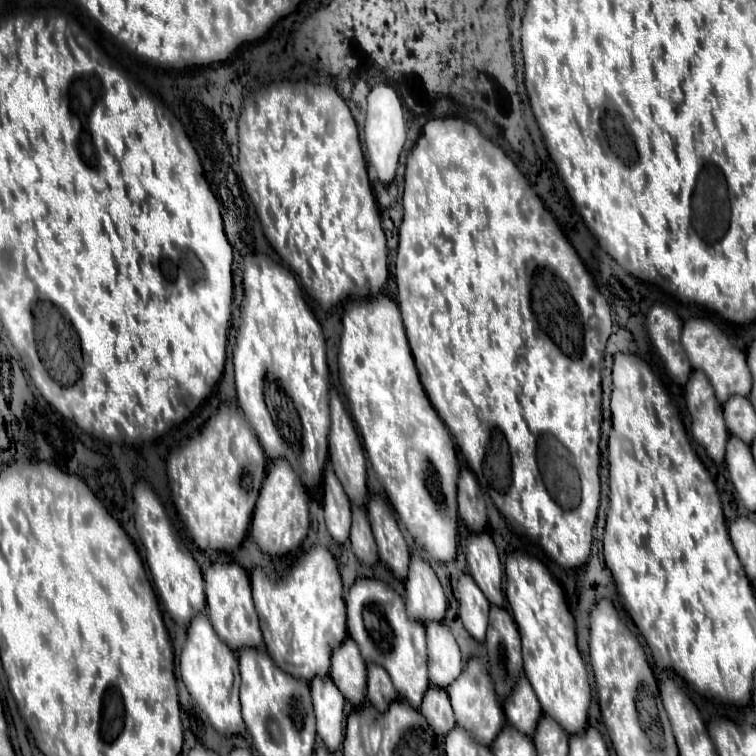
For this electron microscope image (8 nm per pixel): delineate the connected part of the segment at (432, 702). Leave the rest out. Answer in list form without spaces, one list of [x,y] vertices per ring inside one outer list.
[[[429,687],[425,697],[423,697],[423,703],[421,703],[419,711],[423,713],[423,717],[427,717],[427,723],[431,725],[435,735],[443,737],[455,727],[453,709],[451,709],[449,695],[447,695],[445,689]]]

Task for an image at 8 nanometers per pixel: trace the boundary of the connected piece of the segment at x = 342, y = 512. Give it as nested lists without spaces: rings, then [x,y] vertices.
[[[327,465],[323,471],[323,511],[325,511],[325,525],[331,535],[331,539],[339,545],[345,545],[349,541],[349,527],[351,527],[351,503],[339,483],[339,479],[333,473],[333,467]]]

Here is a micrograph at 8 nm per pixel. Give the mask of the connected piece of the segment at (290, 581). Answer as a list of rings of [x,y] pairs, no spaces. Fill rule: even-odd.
[[[323,545],[311,547],[299,559],[299,565],[293,565],[281,579],[253,569],[251,585],[265,651],[275,665],[291,677],[305,679],[307,683],[313,677],[327,677],[331,653],[347,637],[343,585],[331,551]]]

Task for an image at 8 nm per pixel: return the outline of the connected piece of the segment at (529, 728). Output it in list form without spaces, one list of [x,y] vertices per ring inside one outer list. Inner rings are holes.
[[[525,677],[519,679],[515,685],[515,691],[507,697],[503,705],[507,723],[515,727],[519,733],[531,737],[535,733],[535,725],[539,723],[541,717],[541,705]]]

